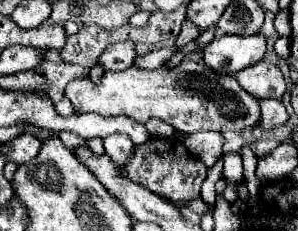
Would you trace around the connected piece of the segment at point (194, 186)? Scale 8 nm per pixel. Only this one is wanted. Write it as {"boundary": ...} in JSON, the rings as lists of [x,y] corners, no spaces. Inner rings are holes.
{"boundary":[[[149,139],[145,145],[137,145],[133,157],[129,159],[127,165],[127,177],[133,183],[143,185],[145,189],[169,199],[169,201],[187,201],[187,199],[197,199],[199,191],[201,191],[201,183],[207,175],[207,169],[201,161],[195,161],[191,157],[187,157],[187,151],[181,143],[165,143],[165,141],[157,141]],[[157,147],[161,147],[163,151],[157,151]]]}

